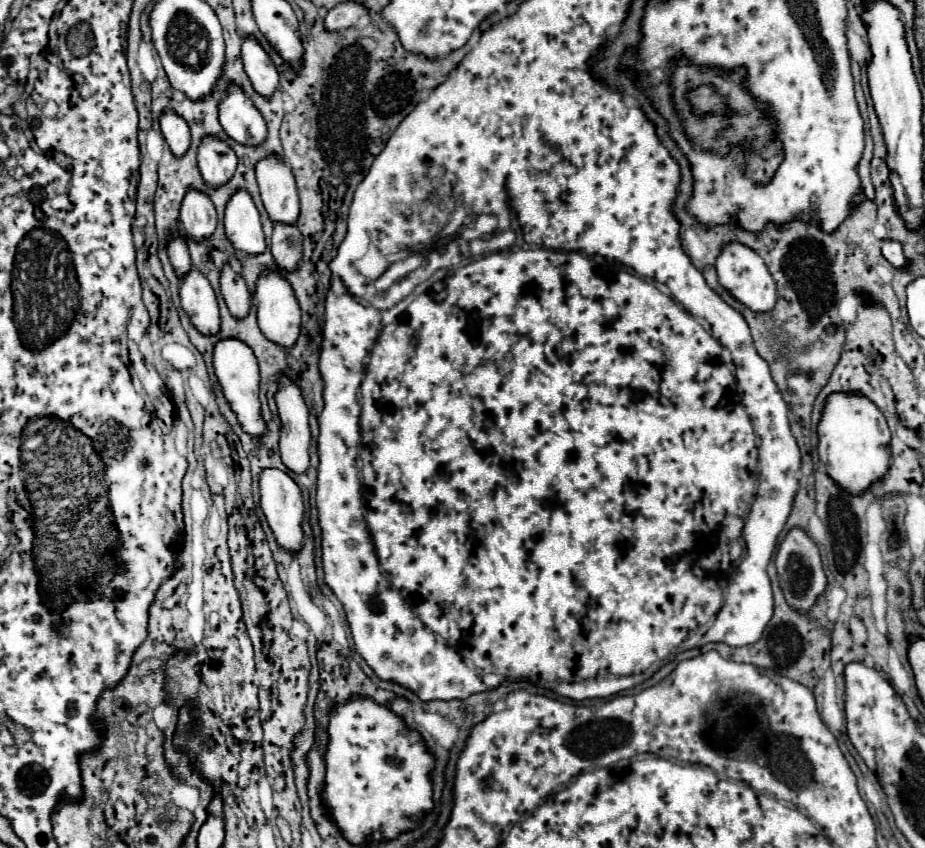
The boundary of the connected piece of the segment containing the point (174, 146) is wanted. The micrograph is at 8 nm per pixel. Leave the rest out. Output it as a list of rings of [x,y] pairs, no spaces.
[[[164,112],[162,118],[160,118],[160,128],[162,128],[164,140],[170,146],[172,154],[176,158],[182,158],[188,152],[188,146],[190,146],[188,124],[180,116],[176,116],[174,112]]]

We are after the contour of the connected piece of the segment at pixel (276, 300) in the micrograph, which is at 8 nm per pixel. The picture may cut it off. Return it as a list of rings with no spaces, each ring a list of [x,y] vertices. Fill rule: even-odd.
[[[264,272],[256,284],[254,298],[262,334],[278,346],[294,346],[300,336],[300,306],[290,284],[274,272]]]

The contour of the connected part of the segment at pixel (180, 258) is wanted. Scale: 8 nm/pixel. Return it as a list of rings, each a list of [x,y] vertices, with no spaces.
[[[176,238],[176,240],[170,242],[168,256],[170,256],[170,264],[172,264],[178,280],[184,278],[184,274],[188,274],[188,270],[192,270],[192,260],[190,260],[184,238]]]

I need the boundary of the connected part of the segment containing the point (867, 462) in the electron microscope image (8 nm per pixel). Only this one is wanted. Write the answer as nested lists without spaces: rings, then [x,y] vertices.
[[[842,392],[828,396],[818,424],[818,438],[818,454],[828,476],[848,494],[860,496],[886,476],[890,466],[890,428],[884,414],[868,398]]]

